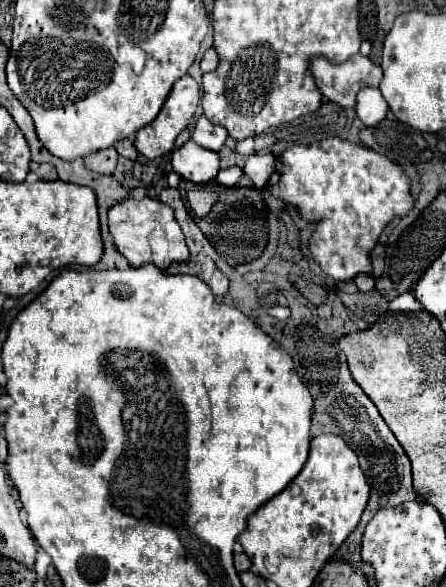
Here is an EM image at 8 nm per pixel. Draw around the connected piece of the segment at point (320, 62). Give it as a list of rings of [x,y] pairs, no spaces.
[[[353,54],[341,64],[333,64],[325,56],[313,56],[309,72],[321,94],[343,108],[355,108],[357,92],[365,86],[379,86],[381,82],[381,66],[363,54]]]

